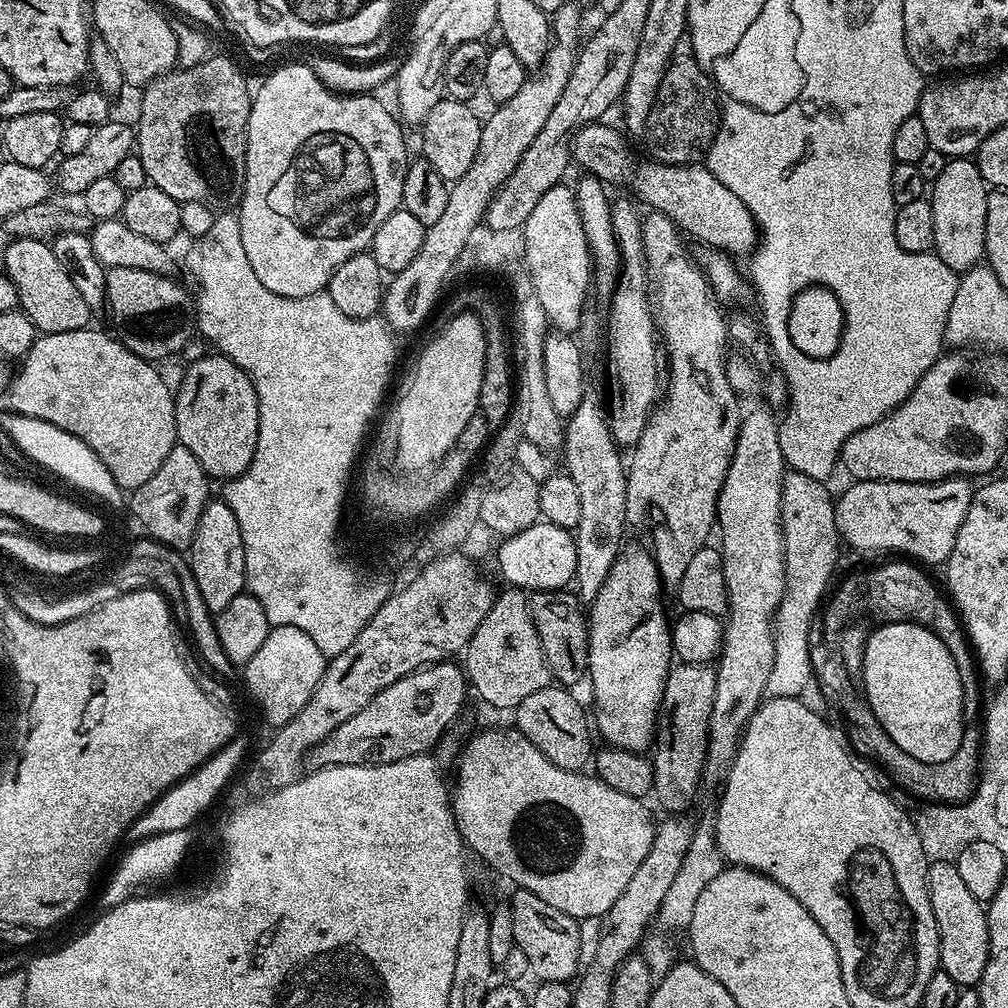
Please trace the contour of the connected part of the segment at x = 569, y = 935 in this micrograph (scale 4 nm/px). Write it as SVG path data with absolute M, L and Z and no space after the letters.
M523 890L513 891L510 897L512 905L512 917L514 918L514 938L519 955L524 955L524 960L528 963L530 971L536 975L537 981L546 982L568 982L576 971L579 973L582 963L579 956L579 923L573 916L566 915L562 910L554 910L554 906L546 906L542 898Z

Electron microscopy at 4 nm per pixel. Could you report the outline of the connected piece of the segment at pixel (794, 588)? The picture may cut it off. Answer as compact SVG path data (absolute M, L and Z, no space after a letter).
M789 471L784 478L780 505L784 529L784 596L772 620L773 666L765 686L769 697L803 697L804 687L812 680L812 656L808 653L812 615L816 607L818 612L829 591L828 579L836 568L836 555L842 549L840 533L836 530L834 496L828 493L826 485L824 480L815 480L804 472Z

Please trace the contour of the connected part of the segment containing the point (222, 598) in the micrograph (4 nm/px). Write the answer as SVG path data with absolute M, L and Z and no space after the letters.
M209 499L186 559L194 574L194 582L198 582L202 599L213 614L226 610L226 606L230 606L230 602L234 602L234 598L238 598L240 593L245 591L246 554L242 546L242 534L238 518L234 518L234 510L230 510L230 506L225 504L223 499Z

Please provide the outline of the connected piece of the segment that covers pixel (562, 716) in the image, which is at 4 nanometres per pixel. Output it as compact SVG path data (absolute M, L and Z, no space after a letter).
M549 686L542 690L534 690L530 698L522 698L522 702L514 710L515 727L532 743L535 748L542 750L554 766L562 770L579 772L589 767L593 755L592 740L588 737L590 720L584 717L580 704L571 696L569 689L564 686Z

